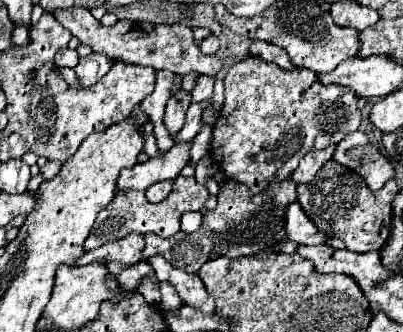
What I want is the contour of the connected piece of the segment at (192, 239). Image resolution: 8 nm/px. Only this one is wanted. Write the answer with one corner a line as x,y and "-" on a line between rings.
292,177
284,181
272,181
268,189
258,195
248,195
238,181
228,181
220,187
218,205
212,211
206,211
202,227
196,233
178,231
176,235
162,239
158,235
146,235
144,261
152,255
162,255
176,269
186,269
188,273
198,273
198,269
216,253
226,257
256,257
260,253
280,253
278,245
288,241
284,229
284,215
290,203
296,201
296,183

